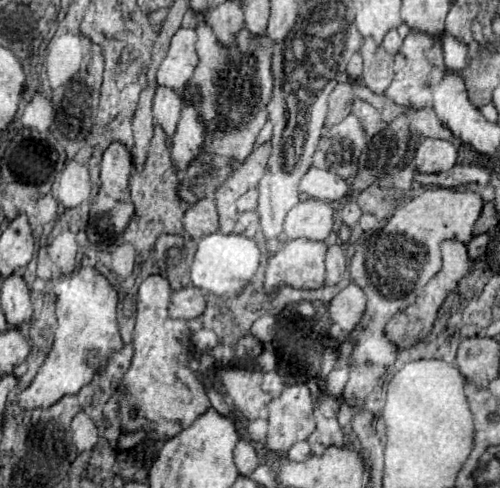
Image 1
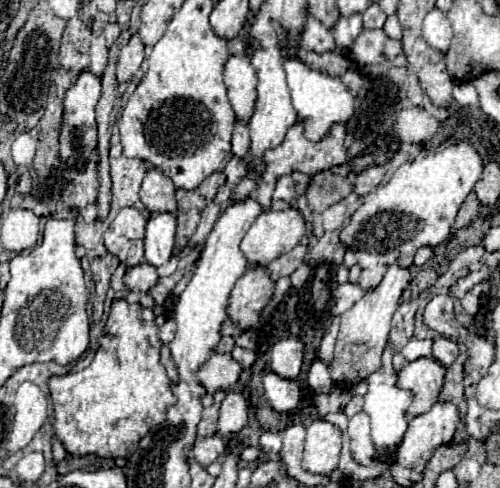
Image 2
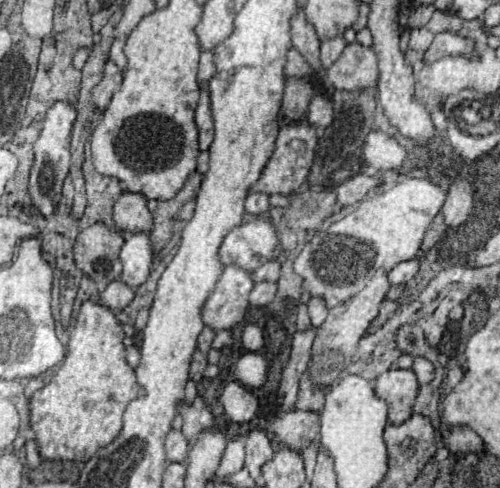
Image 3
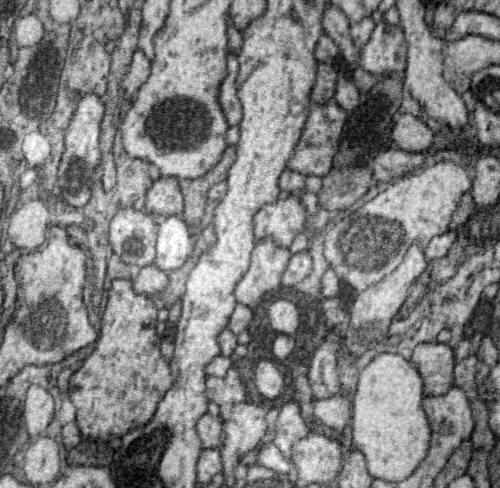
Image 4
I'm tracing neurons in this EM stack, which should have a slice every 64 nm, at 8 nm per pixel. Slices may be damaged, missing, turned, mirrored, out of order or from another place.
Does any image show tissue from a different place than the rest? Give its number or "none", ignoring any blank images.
none

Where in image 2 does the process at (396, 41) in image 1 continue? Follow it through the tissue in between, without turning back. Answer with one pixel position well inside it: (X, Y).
(345, 31)

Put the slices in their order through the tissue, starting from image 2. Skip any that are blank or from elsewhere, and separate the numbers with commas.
2, 3, 4, 1

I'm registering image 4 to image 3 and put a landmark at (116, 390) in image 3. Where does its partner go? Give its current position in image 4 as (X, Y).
(149, 373)

